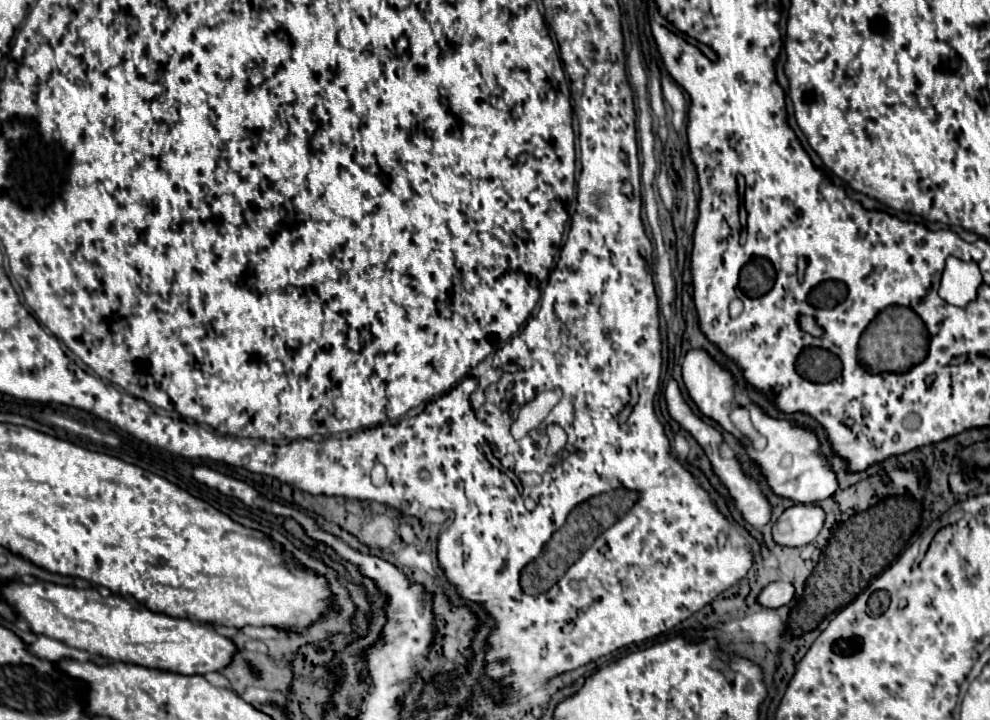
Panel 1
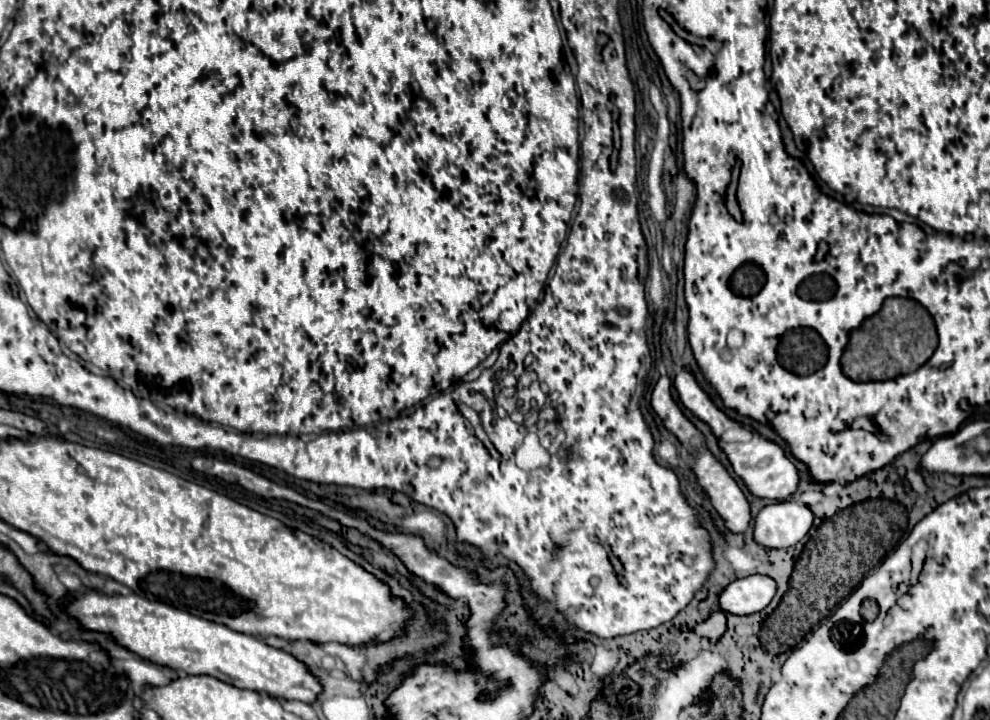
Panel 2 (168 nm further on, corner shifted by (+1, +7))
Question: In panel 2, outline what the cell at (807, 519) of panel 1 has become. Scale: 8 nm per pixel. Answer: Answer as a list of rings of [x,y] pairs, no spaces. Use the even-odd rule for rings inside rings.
[[[793,500],[765,506],[755,516],[753,540],[765,548],[789,548],[799,544],[813,526],[813,512]]]

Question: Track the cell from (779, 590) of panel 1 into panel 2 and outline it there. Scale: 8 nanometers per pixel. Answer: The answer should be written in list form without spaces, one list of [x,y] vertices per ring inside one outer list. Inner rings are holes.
[[[753,574],[737,578],[719,594],[719,608],[735,616],[749,616],[761,612],[775,596],[775,580],[769,576]]]

